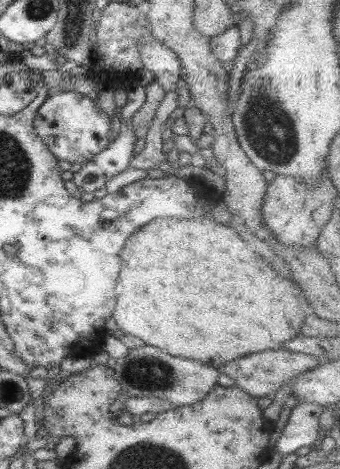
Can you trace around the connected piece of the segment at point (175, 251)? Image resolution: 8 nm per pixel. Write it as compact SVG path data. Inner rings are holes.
M207 217L153 219L153 221L137 230L135 234L128 237L125 248L121 251L120 259L122 264L118 277L118 295L116 297L115 311L112 316L124 334L128 333L138 337L143 344L159 347L159 349L167 351L169 355L195 360L219 369L223 364L249 354L271 349L277 350L283 347L285 342L303 333L303 322L309 314L310 304L301 288L293 285L291 281L281 279L275 271L271 271L269 263L265 263L257 253L247 249L247 243L231 227L217 223Z

